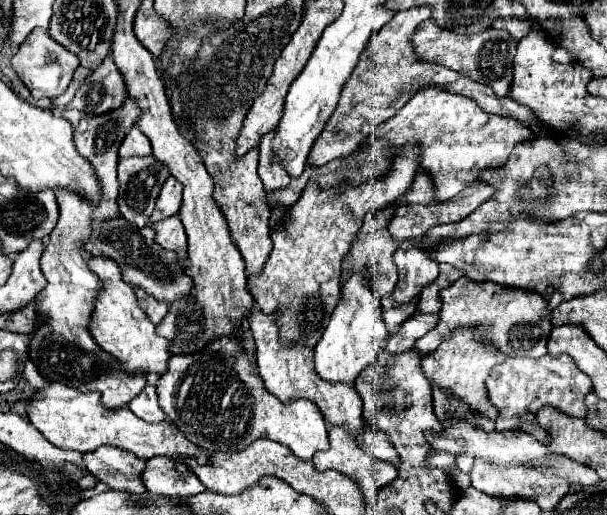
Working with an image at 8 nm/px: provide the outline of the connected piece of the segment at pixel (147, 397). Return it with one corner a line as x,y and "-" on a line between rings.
147,384
147,388
135,400
131,400
129,410
135,416
139,416
139,418
143,418
145,422
151,422
151,424
159,424
167,418
163,408
157,402
157,390
155,390
153,384

